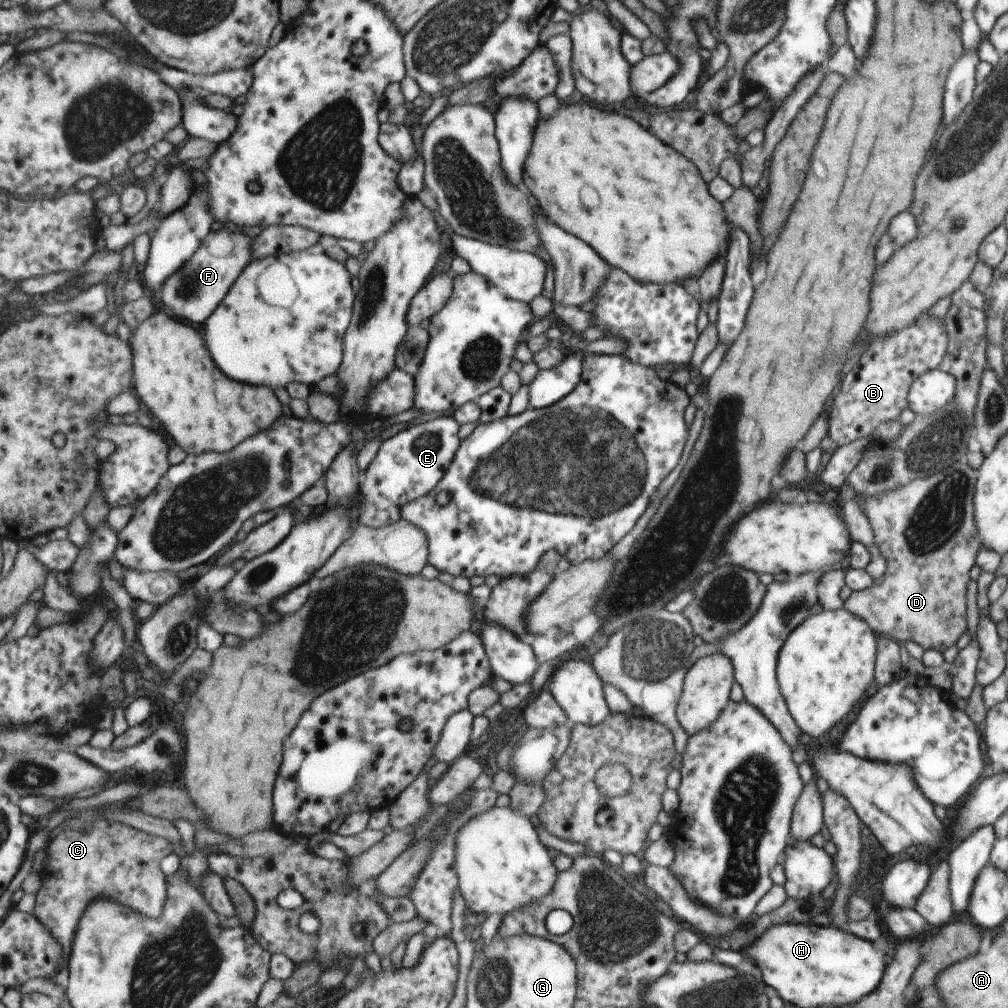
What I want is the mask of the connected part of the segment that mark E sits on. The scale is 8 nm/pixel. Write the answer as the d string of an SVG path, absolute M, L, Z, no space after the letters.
M437 416L419 422L385 440L361 479L361 496L364 498L360 525L383 528L401 520L409 502L420 499L435 490L453 458L458 439L457 421L450 416Z

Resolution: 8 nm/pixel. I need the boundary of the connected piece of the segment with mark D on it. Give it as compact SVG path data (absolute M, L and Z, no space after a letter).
M953 460L939 472L913 479L906 485L878 492L866 497L857 493L852 498L866 516L874 543L885 561L879 584L872 584L860 591L851 591L842 602L842 608L860 617L878 635L895 642L914 641L923 650L929 648L943 652L956 644L965 628L965 584L969 568L975 564L979 550L979 537L974 520L975 471L965 461Z

